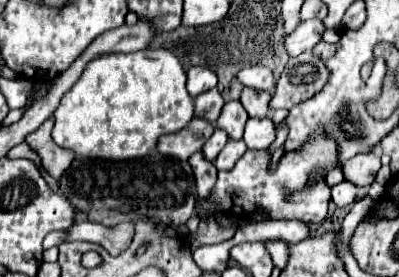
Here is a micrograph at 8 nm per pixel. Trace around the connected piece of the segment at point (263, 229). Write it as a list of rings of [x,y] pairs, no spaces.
[[[278,219],[278,221],[262,221],[262,223],[246,223],[238,227],[236,235],[230,239],[230,245],[238,245],[244,241],[286,241],[300,243],[310,233],[308,223],[298,219]]]

